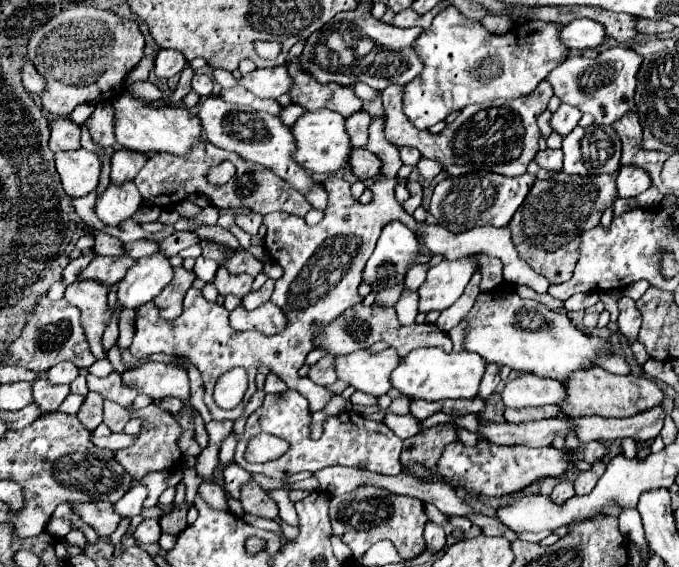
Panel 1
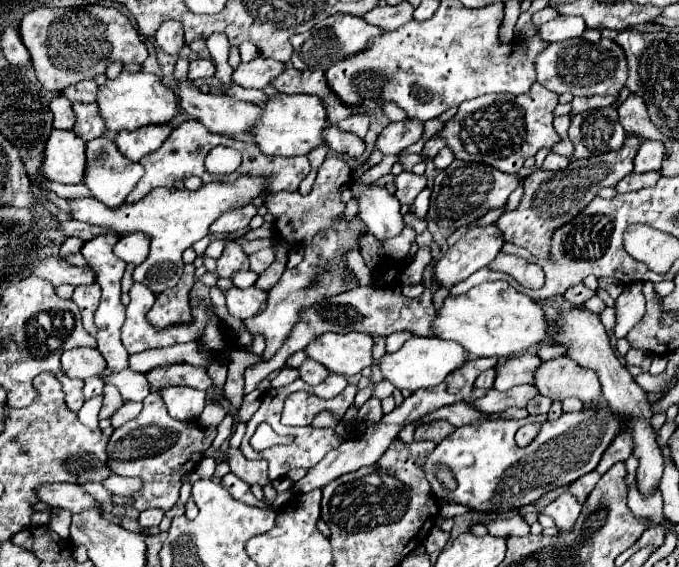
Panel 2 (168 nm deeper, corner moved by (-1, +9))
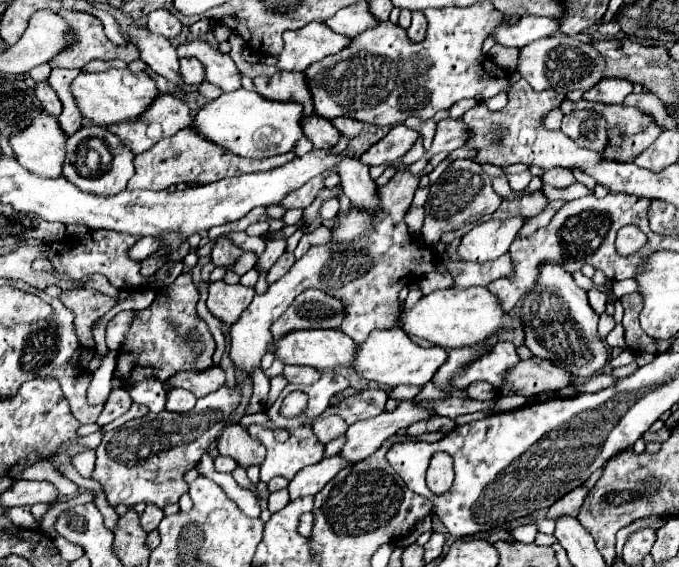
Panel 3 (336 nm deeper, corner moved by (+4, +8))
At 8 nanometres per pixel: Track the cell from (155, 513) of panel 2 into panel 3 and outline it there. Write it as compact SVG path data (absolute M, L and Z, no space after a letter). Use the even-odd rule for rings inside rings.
M146 506L144 512L142 512L142 516L140 516L140 526L146 532L152 532L154 528L158 528L158 524L160 524L162 518L164 518L162 508L158 508L158 506Z

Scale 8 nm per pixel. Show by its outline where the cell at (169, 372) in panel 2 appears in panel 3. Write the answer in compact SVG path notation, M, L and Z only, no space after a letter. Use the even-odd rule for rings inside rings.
M218 366L206 368L202 372L176 372L170 378L170 386L186 388L194 392L196 398L218 390L224 384L224 372Z

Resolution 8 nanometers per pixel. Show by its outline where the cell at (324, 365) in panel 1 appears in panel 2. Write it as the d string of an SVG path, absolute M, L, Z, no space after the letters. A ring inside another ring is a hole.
M305 359L303 365L299 367L299 375L305 383L309 385L319 385L325 381L325 377L329 375L329 371L321 365L321 363L315 363L313 359Z

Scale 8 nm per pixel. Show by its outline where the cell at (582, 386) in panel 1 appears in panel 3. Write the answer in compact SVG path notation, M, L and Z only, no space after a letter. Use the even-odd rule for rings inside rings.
M534 356L530 360L520 360L520 364L510 370L500 388L500 394L520 394L532 398L544 392L558 392L572 384L574 376L570 372L550 364L550 360Z

